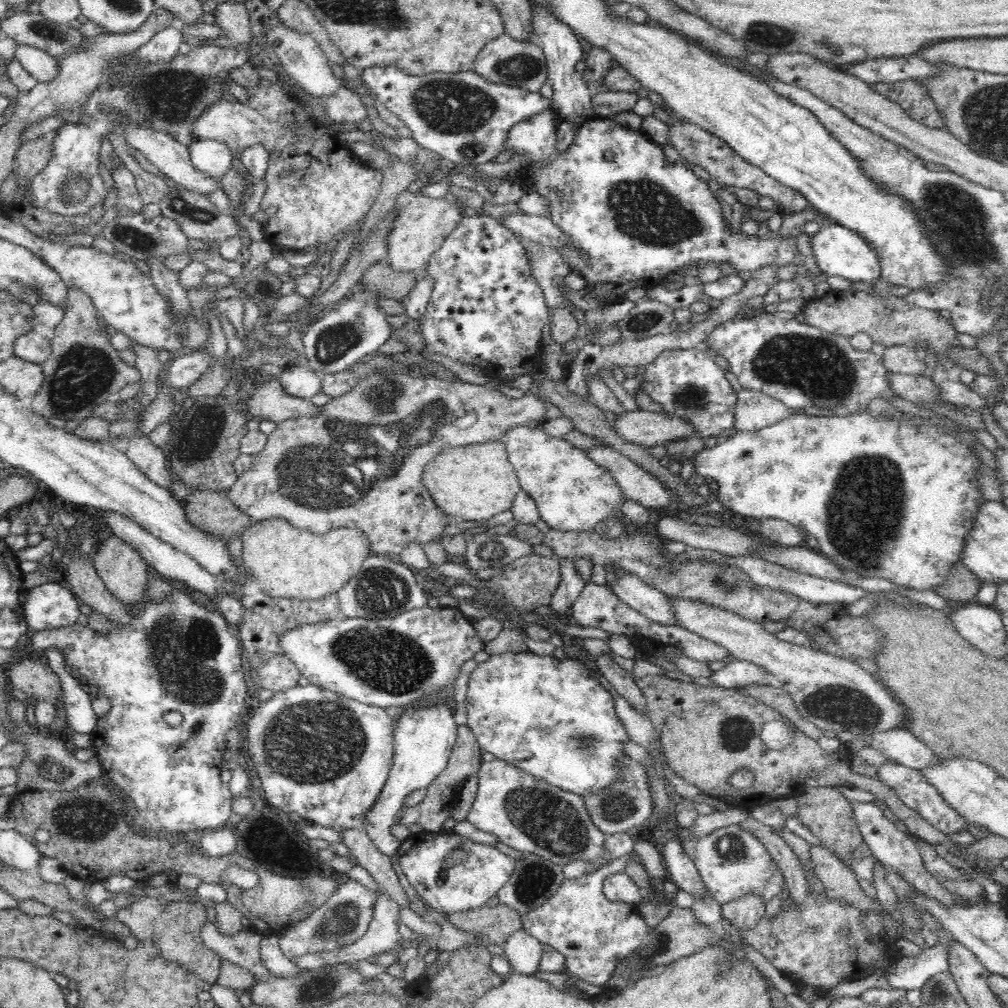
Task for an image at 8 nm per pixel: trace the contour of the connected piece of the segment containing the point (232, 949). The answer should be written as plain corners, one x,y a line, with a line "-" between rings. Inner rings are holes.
210,919
200,926
200,940
224,961
248,969
256,976
269,977
260,959
262,935
254,928
243,928
235,935
223,935

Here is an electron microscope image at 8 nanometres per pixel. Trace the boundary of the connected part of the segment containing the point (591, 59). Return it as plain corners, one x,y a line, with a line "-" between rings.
590,47
585,56
586,67
581,73
593,97
605,90
605,74
612,68
613,56
602,47

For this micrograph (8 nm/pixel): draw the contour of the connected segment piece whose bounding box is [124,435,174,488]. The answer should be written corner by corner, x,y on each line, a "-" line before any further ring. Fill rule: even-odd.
134,435
124,446
129,459
140,469
152,482
161,487
168,488
174,479
166,464
166,456
162,448
156,446
150,438
144,435

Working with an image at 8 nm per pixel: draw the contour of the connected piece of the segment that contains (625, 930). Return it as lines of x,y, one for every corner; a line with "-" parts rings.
624,854
624,856
612,860
607,866
585,876
570,880
565,878
560,888
544,904
521,916
524,930
535,936
543,945
549,944
551,948
565,956
565,971
570,976
576,976
576,978
594,986
602,986
610,980
610,974
614,972
618,960
632,954
632,950
646,944
648,927
646,927
644,919
638,914
638,906
612,902
606,899
602,892
603,880
612,874
624,873
628,863
634,858
633,854

